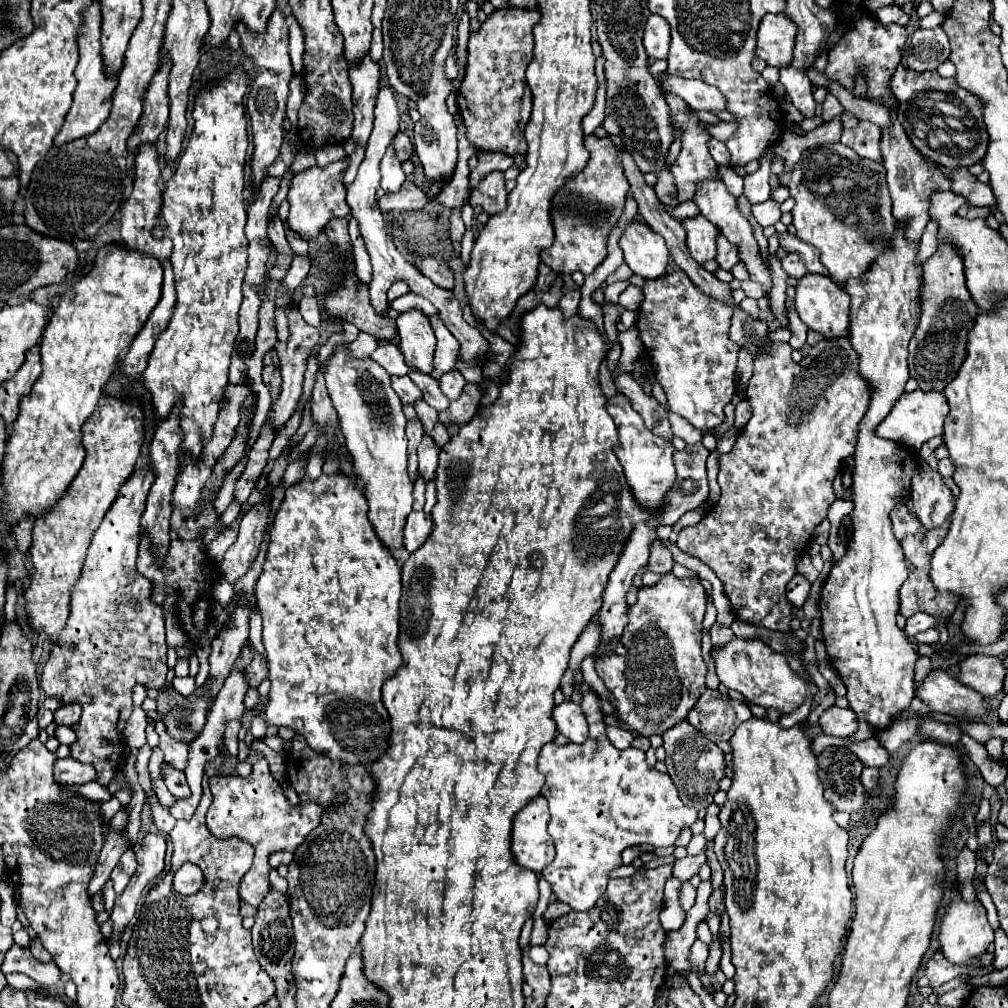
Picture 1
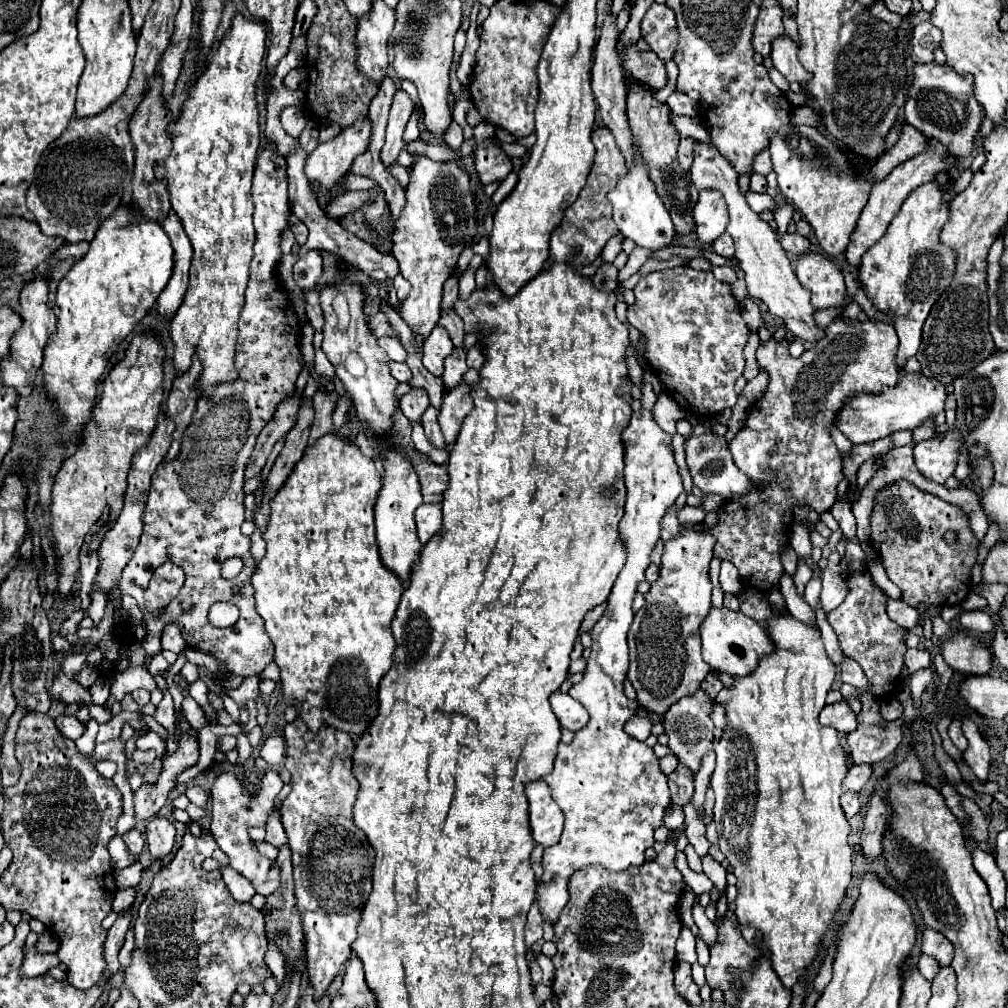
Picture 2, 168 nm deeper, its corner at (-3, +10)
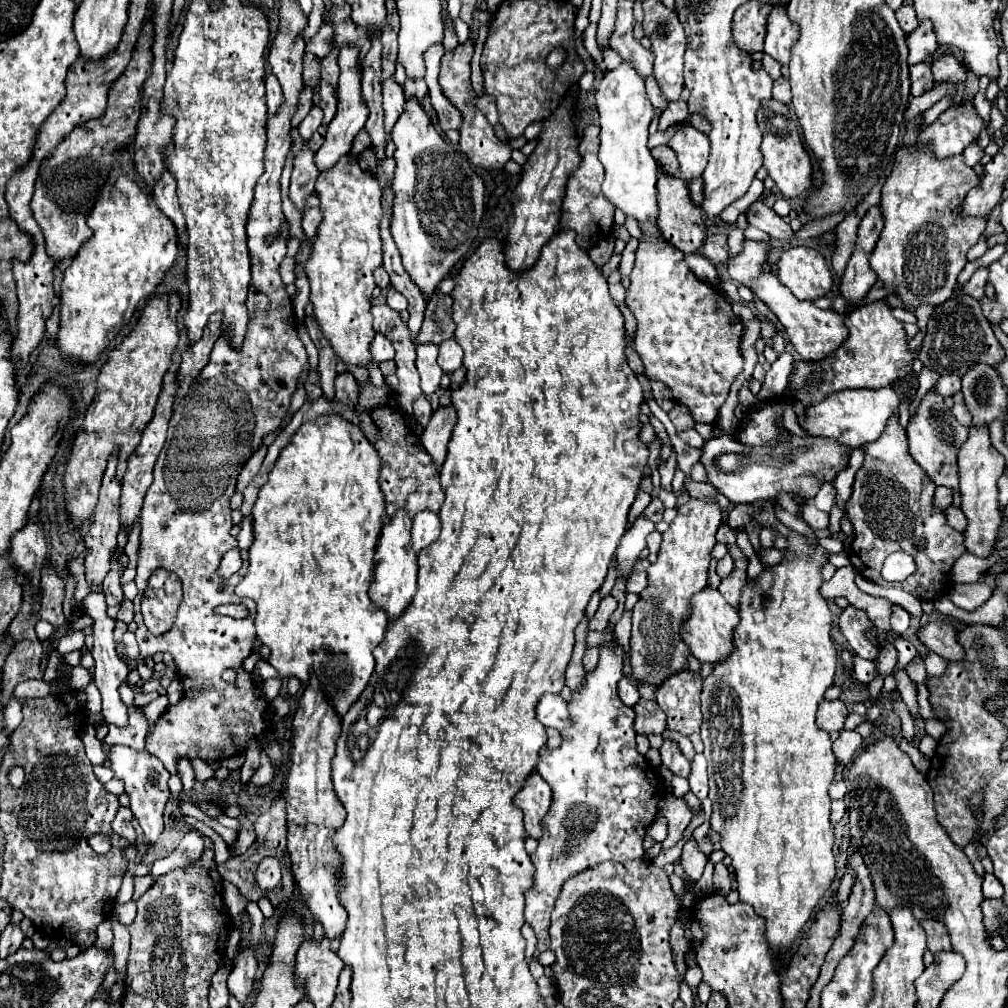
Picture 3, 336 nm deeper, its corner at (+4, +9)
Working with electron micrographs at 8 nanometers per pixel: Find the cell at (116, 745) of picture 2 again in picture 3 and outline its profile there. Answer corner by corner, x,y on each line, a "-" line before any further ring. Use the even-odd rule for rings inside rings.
130,713
130,719
128,719
126,727
110,725
110,733
102,741
102,749
106,753
104,765
110,765
108,763
108,751
114,745
128,745
132,749
142,751
144,745
146,745
146,741
144,741
146,739
146,729
148,729
148,721
142,715
138,715
138,713

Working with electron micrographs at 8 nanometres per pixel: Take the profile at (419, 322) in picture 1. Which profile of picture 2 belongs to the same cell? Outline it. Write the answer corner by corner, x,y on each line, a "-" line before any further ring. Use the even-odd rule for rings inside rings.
413,154
413,158
415,158
415,162
409,172
411,180
405,188
407,204
401,210
401,216
395,222
395,230
391,234
391,240
393,240
391,254
399,262
399,274
413,286
409,298
405,302
401,302
401,316
415,334
421,334
427,338
439,320
443,284
457,268
459,254
467,246
465,238
477,236
477,202
475,202
475,194
471,190
471,178
459,162
433,162
421,154

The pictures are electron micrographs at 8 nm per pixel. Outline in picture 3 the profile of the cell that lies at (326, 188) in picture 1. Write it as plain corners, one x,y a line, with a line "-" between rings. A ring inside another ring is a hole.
344,47
340,51
340,57
338,57
338,65
340,65
340,83
338,83
338,111
334,115
334,119
330,121
328,125
328,131
326,131
326,139
322,143
322,147
314,153
314,165
318,171
326,171
326,169
332,169
338,159
342,159
344,155
350,153
352,149
352,141
354,137
360,133
360,129
364,127
366,123
366,103
362,103
362,95
360,95
360,71
356,67
356,61
358,61
358,51
354,51
352,47

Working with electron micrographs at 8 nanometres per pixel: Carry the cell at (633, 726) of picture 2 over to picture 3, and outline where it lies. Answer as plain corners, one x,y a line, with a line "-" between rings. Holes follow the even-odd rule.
640,699
634,705
634,731
638,735
650,735
650,733
662,733
666,727
666,715
664,711
658,707
658,703
654,703
652,699

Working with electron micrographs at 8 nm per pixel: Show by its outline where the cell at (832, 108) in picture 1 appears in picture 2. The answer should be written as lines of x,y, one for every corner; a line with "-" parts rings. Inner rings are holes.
799,106
799,108
795,108
793,114
791,114
791,122
793,122
793,124
817,126
817,122
821,122
821,116
815,114
811,106

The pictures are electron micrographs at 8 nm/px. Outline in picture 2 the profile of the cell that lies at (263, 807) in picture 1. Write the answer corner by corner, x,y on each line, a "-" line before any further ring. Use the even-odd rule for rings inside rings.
267,770
261,776
261,784
255,790
245,788
233,772
223,772
211,788
211,826
209,830
215,842
219,844
219,848
229,856
231,868
235,868
241,876
245,876
253,884
255,892
263,896
269,896
273,894
273,890
277,890
281,870
275,860
265,858
257,852
257,848
253,846
249,838
249,828
267,824
267,816
273,812
275,796
281,792
281,788
283,788
283,782
275,770

